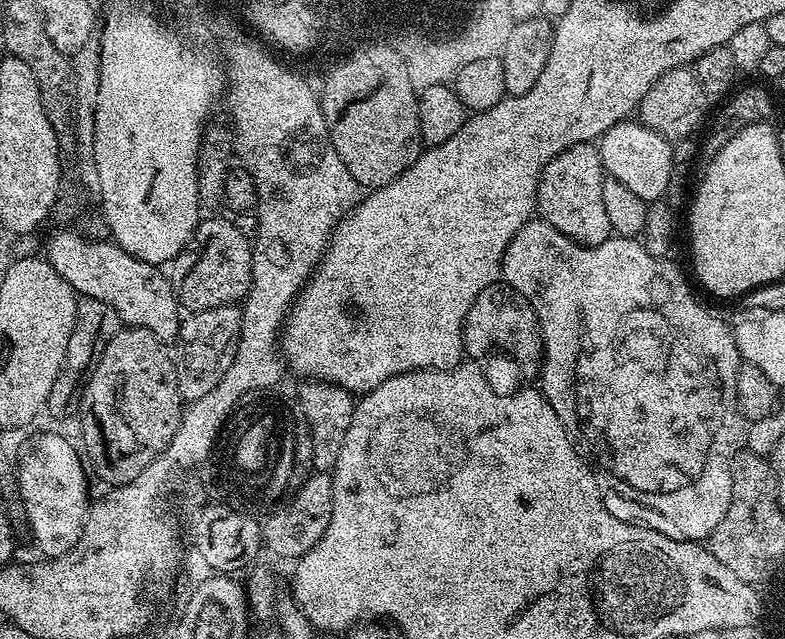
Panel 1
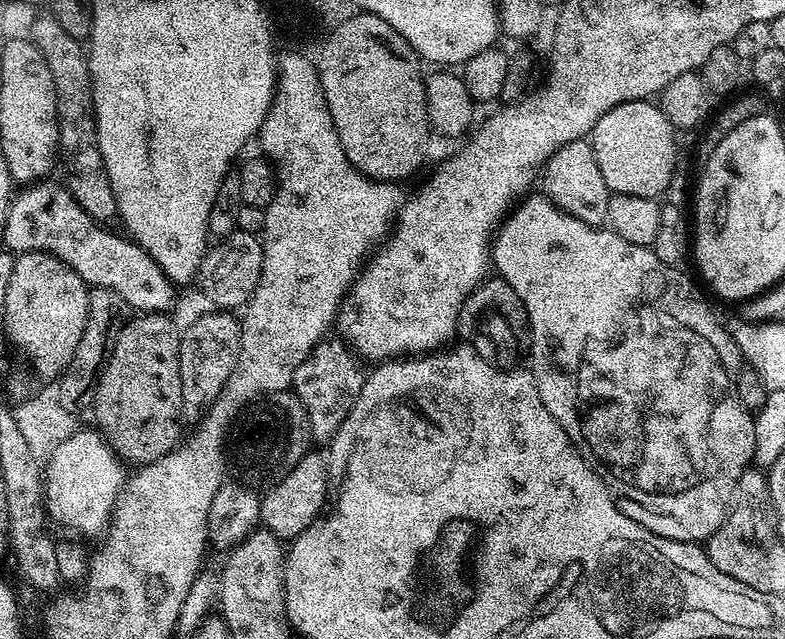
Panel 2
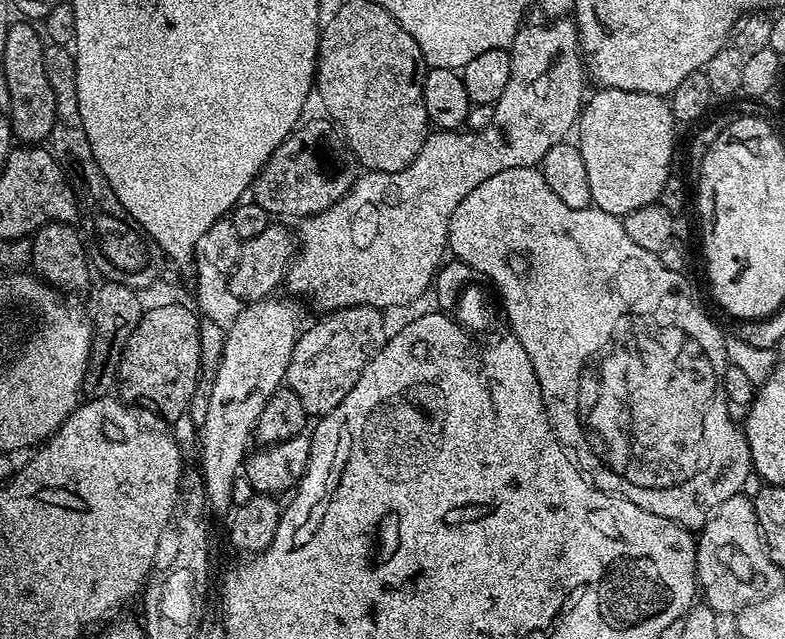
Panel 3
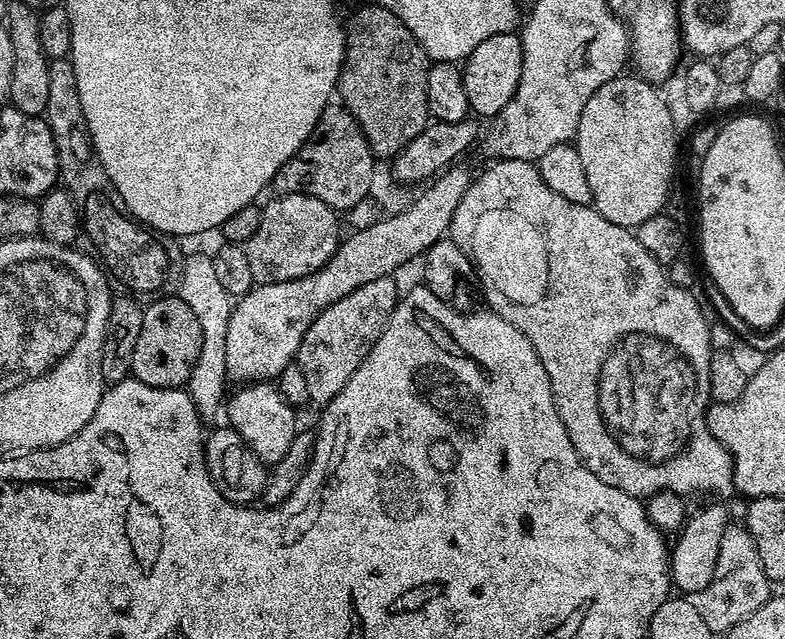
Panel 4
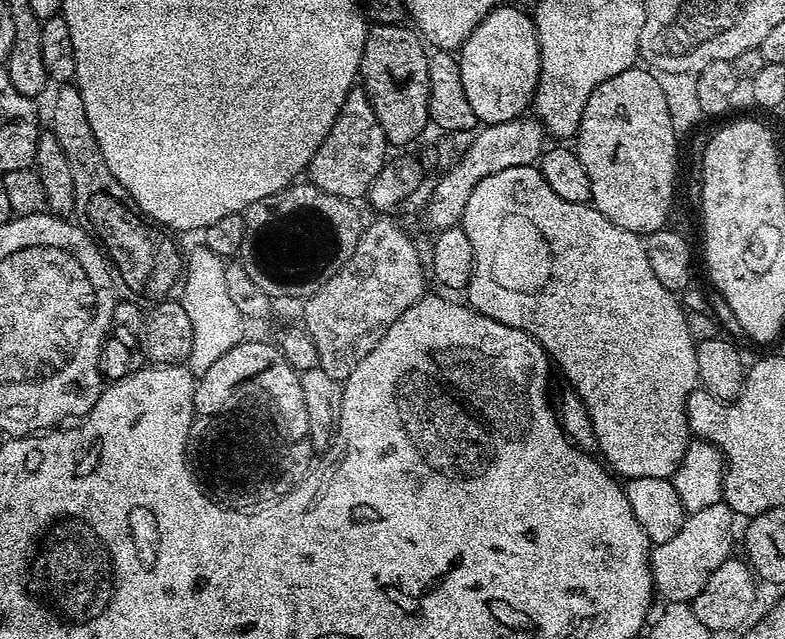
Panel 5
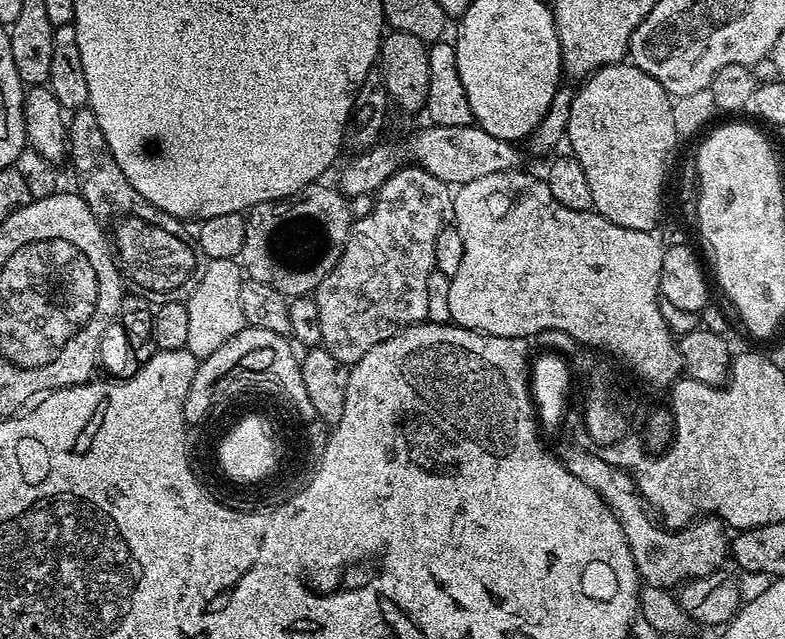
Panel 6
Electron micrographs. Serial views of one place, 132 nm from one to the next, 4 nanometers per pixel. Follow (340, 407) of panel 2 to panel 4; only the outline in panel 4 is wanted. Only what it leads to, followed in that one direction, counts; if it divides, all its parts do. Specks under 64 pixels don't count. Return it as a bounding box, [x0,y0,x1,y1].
[294,275,398,406]

